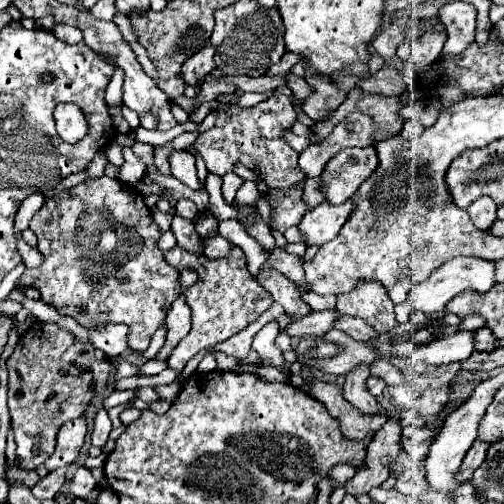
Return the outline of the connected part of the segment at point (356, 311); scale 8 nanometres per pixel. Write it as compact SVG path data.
M374 279L360 281L350 293L338 295L336 311L364 319L380 333L392 331L398 325L394 317L394 303L390 301L386 289L382 289L382 285Z

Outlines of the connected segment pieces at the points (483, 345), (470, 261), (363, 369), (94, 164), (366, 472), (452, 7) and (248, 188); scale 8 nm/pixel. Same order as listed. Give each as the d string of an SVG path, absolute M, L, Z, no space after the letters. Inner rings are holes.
M482 327L482 329L478 329L476 331L478 333L478 345L476 345L476 349L478 351L494 351L496 349L496 337L494 337L494 333L488 329L488 327Z
M456 257L452 261L446 261L442 267L434 269L430 277L422 283L416 283L408 291L408 303L422 313L436 313L446 307L446 303L460 295L466 289L474 289L478 293L486 293L494 285L494 261L486 261L480 257Z
M358 365L354 371L346 375L346 381L342 385L344 399L350 401L354 407L358 407L362 413L378 413L376 399L366 389L366 377L370 377L368 365Z
M98 151L98 153L94 155L94 159L88 163L88 169L86 169L88 179L102 177L102 175L104 175L104 165L106 165L106 163L108 163L108 161L106 161L106 157L104 157L104 151Z
M388 419L386 425L374 435L372 443L368 445L366 469L358 469L354 477L344 485L346 493L354 497L370 493L370 489L382 485L390 477L390 465L400 453L400 435L402 435L402 421Z
M448 1L438 11L440 23L446 27L448 41L444 53L462 53L474 41L476 29L476 9L464 1Z
M246 181L236 193L238 203L248 203L250 205L250 203L256 203L256 199L258 199L258 193L256 193L256 185L252 181Z

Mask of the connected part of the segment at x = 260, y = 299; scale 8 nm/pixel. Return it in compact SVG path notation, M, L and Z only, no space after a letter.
M172 247L170 251L164 251L164 257L166 257L166 263L176 269L192 269L198 273L198 281L190 289L184 291L186 303L192 311L192 329L172 349L172 355L168 359L168 367L178 373L198 351L236 335L246 325L256 321L274 301L270 293L266 293L266 289L262 289L260 283L254 281L254 277L248 273L246 257L240 247L232 247L230 253L220 259L208 259L206 255L194 255L182 247Z

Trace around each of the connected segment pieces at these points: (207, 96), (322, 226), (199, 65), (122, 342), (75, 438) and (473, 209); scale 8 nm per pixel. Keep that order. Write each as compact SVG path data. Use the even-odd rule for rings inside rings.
M206 79L201 91L195 97L195 102L201 105L204 102L215 100L219 94L233 93L235 90L236 88L231 84Z
M328 201L316 205L306 213L298 229L306 235L306 245L324 245L332 241L342 225L348 221L350 213L354 209L352 201L346 201L342 205L332 205Z
M204 45L194 57L182 65L182 79L186 87L198 87L206 79L206 75L214 69L214 49L212 45Z
M108 323L88 331L88 343L94 349L100 349L106 357L116 357L128 349L126 345L126 325Z
M78 417L74 421L68 421L66 425L62 425L62 429L58 431L56 451L54 451L54 455L44 465L50 471L54 471L58 467L70 465L78 457L78 453L80 453L80 449L84 445L86 431L88 431L88 425L86 425L84 417Z
M480 197L466 211L468 211L472 223L482 231L490 229L492 223L496 221L496 203L490 197Z

